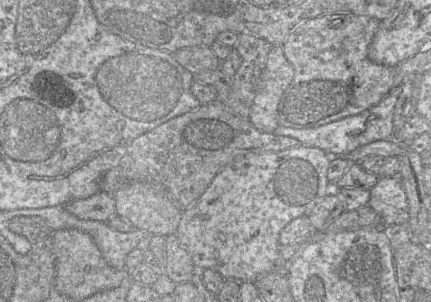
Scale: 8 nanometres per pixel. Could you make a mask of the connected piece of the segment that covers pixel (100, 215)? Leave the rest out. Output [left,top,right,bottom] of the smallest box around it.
[63,192,116,222]

